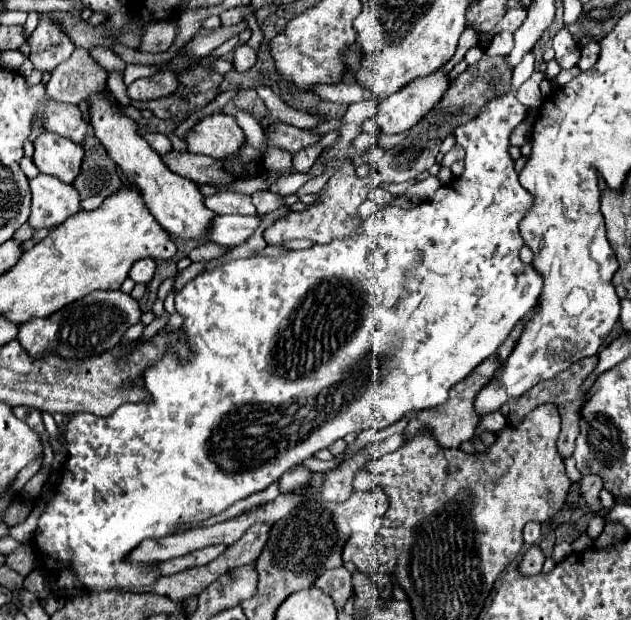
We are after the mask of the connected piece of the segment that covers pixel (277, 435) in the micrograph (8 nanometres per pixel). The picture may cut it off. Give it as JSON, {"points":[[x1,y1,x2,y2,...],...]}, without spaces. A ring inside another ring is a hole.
{"points":[[529,51,525,59,513,71,513,91,501,99,489,101,481,115,475,121,469,121,455,129,455,141,465,149,465,171,461,177,453,179,449,185,439,187,435,197,423,201,411,209,403,207,383,207,373,213,363,225,361,233,355,233,345,239,333,239,327,245,313,245,303,251,289,251,281,257,249,257,227,261,217,265,203,275,197,275,175,295,175,309,185,319,181,329,187,335,187,343,191,347,191,357,183,363,171,351,165,351,165,357,159,359,157,365,151,365,143,371,143,389,149,393,149,401,143,403,125,403,117,407,111,417,97,417,91,413,77,413,69,425,65,439,69,443,69,459,65,463,61,483,57,487,57,495,47,505,45,513,39,517,39,527,35,531,35,547,41,553,41,561,45,569,49,569,49,561,57,561,53,569,73,569,85,587,105,591,113,587,139,587,153,583,159,573,153,569,155,563,129,563,125,557,143,541,151,537,165,537,177,531,185,523,209,519,221,511,225,511,235,501,249,497,257,491,267,489,275,483,287,469,297,463,313,457,319,449,329,447,333,441,343,439,347,433,361,433,365,429,385,429,399,419,403,419,411,411,431,409,449,397,449,389,463,381,479,363,483,363,489,355,497,351,497,347,511,333,515,323,523,319,537,303,537,297,543,287,543,279,537,271,519,259,519,249,523,247,523,239,519,235,519,221,525,211,533,203,533,195,529,195,513,169,513,159,509,157,509,135,511,131,525,119,527,107,517,101,517,89,523,81,531,77,535,71,535,55]]}

